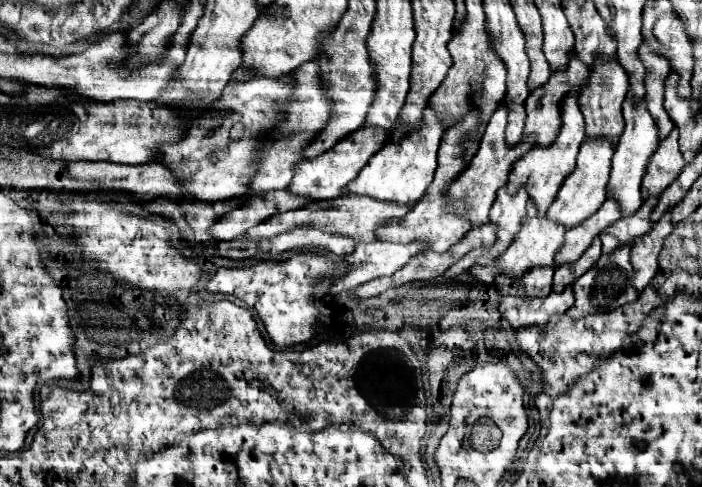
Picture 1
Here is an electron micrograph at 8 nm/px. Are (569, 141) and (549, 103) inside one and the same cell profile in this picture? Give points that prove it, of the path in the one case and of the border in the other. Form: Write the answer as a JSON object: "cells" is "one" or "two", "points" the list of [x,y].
{"cells":"two","points":[[534,146],[548,148],[549,145],[554,143],[561,128],[562,102],[568,94],[576,93],[578,95]]}

